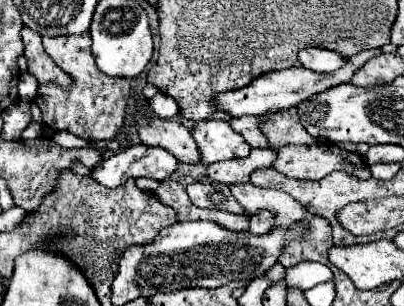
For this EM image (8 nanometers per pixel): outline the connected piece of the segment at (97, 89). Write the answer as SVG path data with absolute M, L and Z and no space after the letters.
M89 32L79 36L45 36L43 48L51 56L51 60L72 78L73 83L67 90L62 89L57 83L49 82L39 85L37 98L33 100L39 110L43 124L53 130L67 130L75 136L85 140L103 142L113 140L123 126L125 108L131 96L131 86L127 78L113 78L103 74L95 58L91 54L91 36Z

